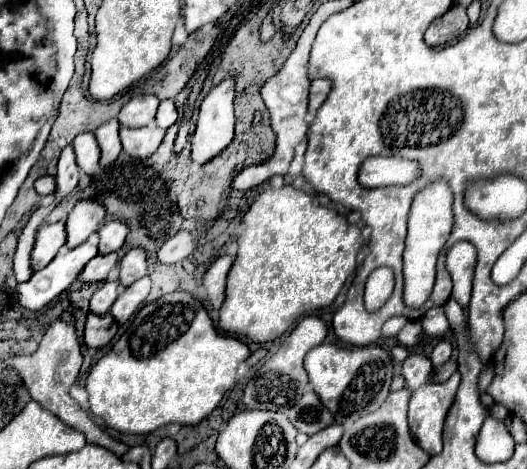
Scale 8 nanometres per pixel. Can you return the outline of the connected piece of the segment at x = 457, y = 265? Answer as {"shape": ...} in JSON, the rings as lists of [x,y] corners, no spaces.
{"shape":[[[467,241],[454,243],[446,256],[446,269],[454,281],[452,299],[456,299],[462,307],[468,307],[470,301],[476,258],[476,249]]]}

